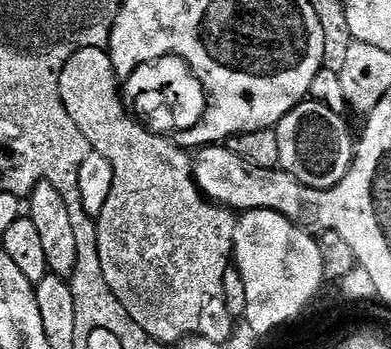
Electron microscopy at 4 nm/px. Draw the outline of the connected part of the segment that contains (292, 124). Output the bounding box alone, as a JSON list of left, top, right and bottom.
[276,101,355,191]

